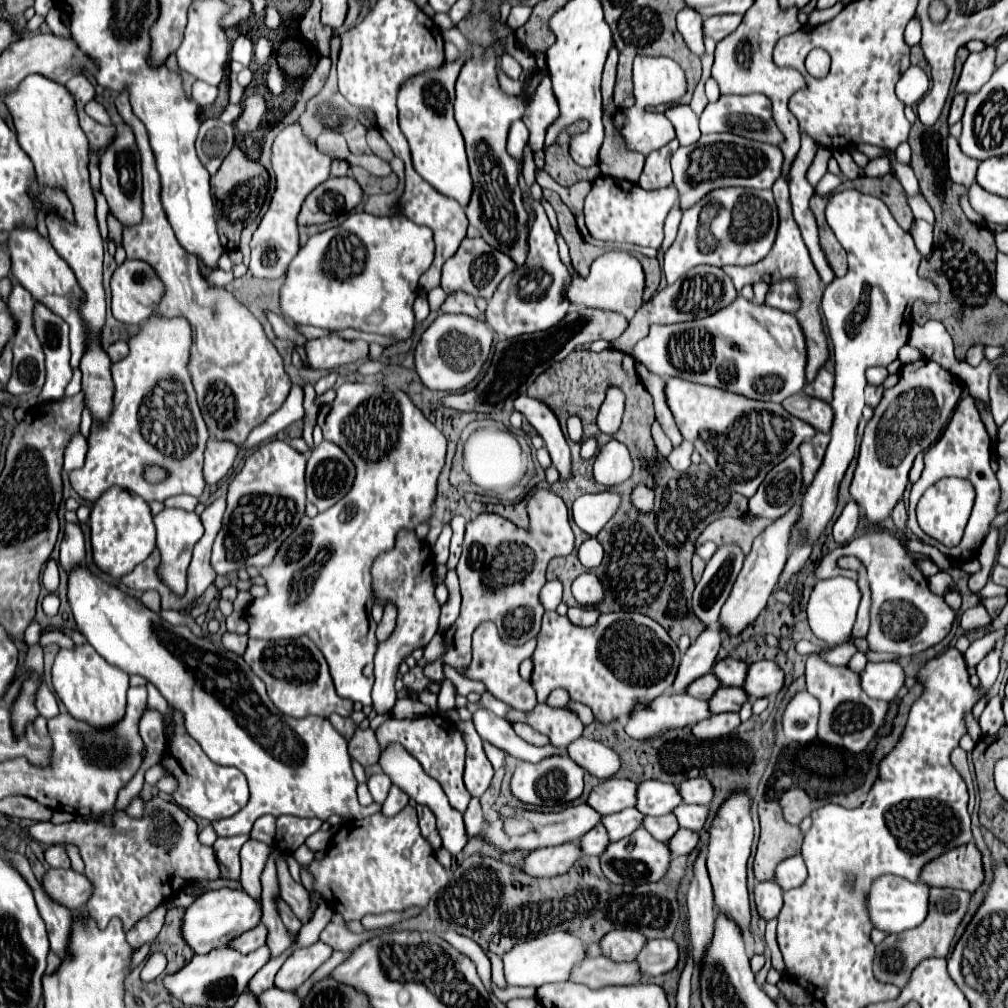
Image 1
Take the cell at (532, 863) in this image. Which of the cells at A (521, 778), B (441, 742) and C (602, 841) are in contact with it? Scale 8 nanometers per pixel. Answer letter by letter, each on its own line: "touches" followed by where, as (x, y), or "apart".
A: apart
B: apart
C: touches (579, 847)

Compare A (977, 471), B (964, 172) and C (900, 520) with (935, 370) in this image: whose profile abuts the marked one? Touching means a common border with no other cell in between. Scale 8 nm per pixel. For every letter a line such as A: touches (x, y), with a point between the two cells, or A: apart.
A: touches (944, 427)
B: apart
C: touches (894, 506)

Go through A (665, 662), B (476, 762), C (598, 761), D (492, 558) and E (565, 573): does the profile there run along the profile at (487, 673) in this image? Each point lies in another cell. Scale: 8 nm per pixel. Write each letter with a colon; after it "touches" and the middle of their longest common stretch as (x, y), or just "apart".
A: touches (534, 691)
B: apart
C: apart
D: touches (498, 634)
E: apart

